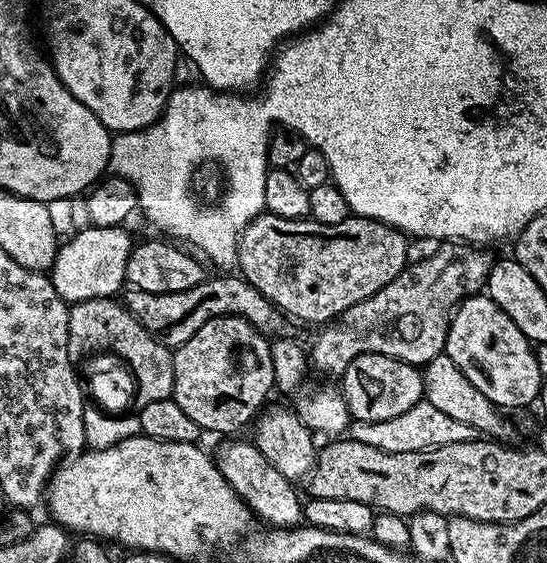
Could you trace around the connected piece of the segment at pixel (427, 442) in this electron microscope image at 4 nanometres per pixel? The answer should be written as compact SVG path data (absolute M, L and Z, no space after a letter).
M420 400L413 407L399 414L396 418L385 419L383 422L365 422L364 420L352 420L348 425L348 437L352 440L374 446L386 453L415 453L425 449L440 448L452 445L453 442L465 442L478 439L478 432L471 426L465 426L463 422L449 417L437 406L433 406L427 400Z

